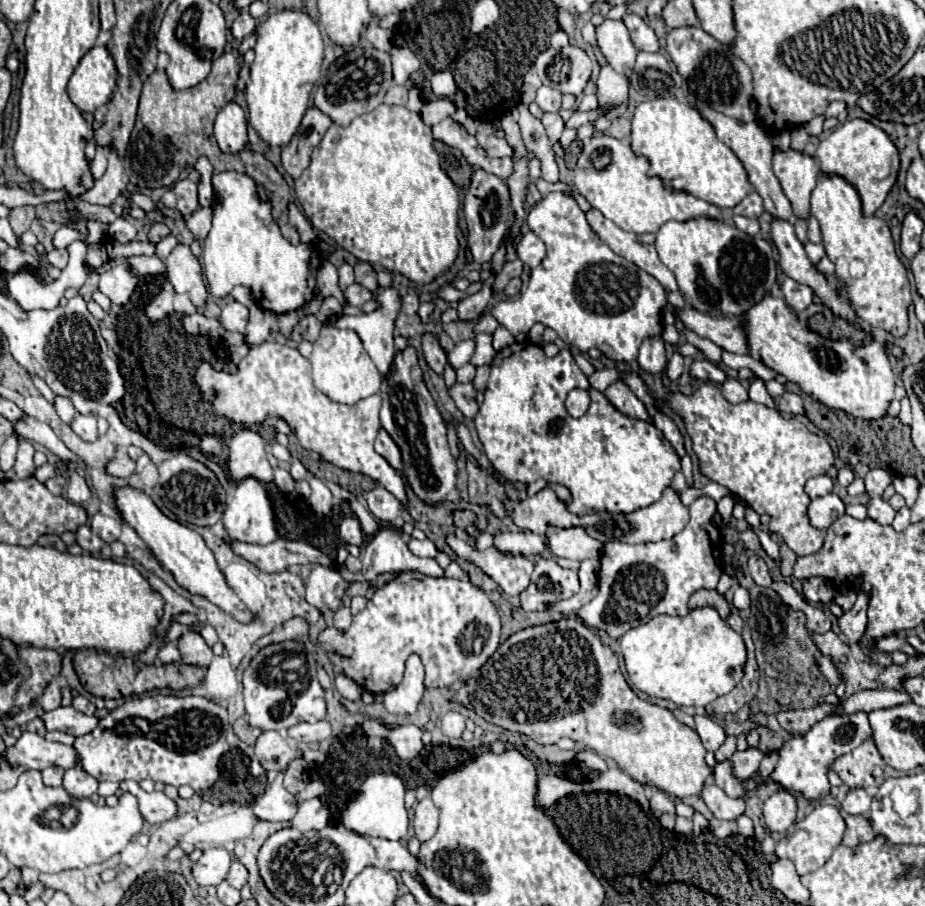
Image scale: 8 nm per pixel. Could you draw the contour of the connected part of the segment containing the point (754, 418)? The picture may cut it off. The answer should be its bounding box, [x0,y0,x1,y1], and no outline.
[665,382,835,556]

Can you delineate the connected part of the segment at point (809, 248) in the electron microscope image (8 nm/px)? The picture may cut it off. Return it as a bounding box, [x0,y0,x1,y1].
[805,242,825,264]

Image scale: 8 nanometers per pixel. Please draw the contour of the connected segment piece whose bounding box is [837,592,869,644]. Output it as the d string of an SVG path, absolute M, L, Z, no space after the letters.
M867 592L859 594L855 606L837 620L839 622L839 630L853 644L859 642L863 632L865 632L865 626L867 626L867 602L869 602L869 594Z

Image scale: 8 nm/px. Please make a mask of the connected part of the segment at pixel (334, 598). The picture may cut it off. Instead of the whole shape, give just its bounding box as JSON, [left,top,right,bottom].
[307,566,349,610]

